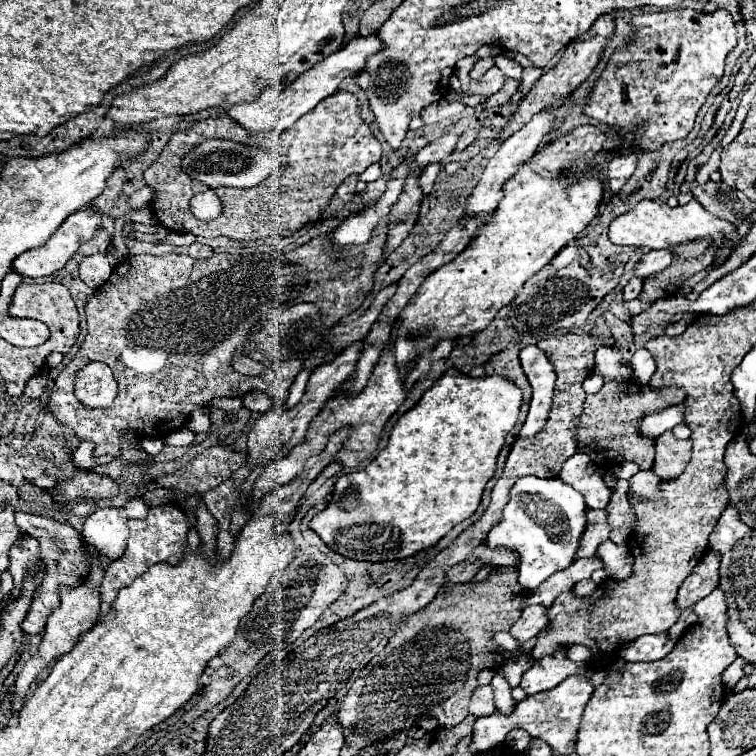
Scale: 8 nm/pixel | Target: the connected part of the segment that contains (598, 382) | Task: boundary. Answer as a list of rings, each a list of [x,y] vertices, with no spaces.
[[[591,373],[587,379],[585,379],[585,383],[583,383],[583,389],[585,389],[585,393],[597,393],[601,387],[603,387],[603,377],[599,375],[599,373]]]

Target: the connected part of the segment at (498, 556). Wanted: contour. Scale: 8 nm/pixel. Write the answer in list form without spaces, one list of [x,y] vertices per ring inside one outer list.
[[[481,543],[481,547],[475,547],[473,557],[477,557],[483,563],[489,563],[489,565],[503,565],[503,567],[511,567],[511,569],[517,569],[519,567],[517,555],[513,551],[491,549],[485,543]]]

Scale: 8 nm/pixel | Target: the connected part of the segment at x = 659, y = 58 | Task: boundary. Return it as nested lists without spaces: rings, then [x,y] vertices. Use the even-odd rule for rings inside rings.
[[[669,9],[657,13],[639,13],[631,19],[633,35],[621,49],[615,49],[605,71],[593,85],[591,97],[583,107],[583,113],[599,123],[605,123],[621,133],[621,153],[631,147],[641,151],[655,151],[657,147],[683,139],[693,129],[695,117],[705,103],[711,89],[723,77],[725,57],[737,45],[737,29],[729,11],[717,9],[715,13],[699,13],[693,9]],[[637,127],[643,127],[639,143],[635,143]]]

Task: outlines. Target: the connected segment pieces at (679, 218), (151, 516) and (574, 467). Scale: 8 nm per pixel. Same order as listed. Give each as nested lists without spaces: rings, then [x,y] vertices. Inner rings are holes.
[[[695,199],[689,201],[687,205],[677,205],[677,207],[669,207],[667,203],[659,203],[659,201],[641,201],[631,211],[615,217],[609,227],[611,243],[633,245],[633,247],[645,245],[649,249],[663,249],[675,243],[693,241],[701,237],[713,237],[715,245],[719,247],[729,241],[737,243],[741,239],[735,225],[727,223],[725,219],[717,219],[715,215],[709,215],[709,211],[705,211],[701,203],[697,203]]]
[[[165,503],[165,505],[149,507],[145,519],[129,519],[127,525],[129,525],[129,531],[131,531],[127,549],[125,549],[123,557],[119,557],[117,561],[113,561],[107,567],[101,589],[99,589],[101,591],[101,615],[99,615],[97,623],[103,621],[103,617],[111,609],[111,605],[113,605],[121,587],[131,585],[133,579],[143,575],[145,569],[155,565],[155,563],[177,565],[177,561],[181,561],[183,551],[185,551],[185,541],[187,541],[189,527],[187,527],[187,517],[185,517],[183,509],[177,503]]]
[[[575,453],[565,461],[559,479],[581,491],[589,509],[605,509],[611,499],[611,491],[603,483],[599,467],[583,453]]]

